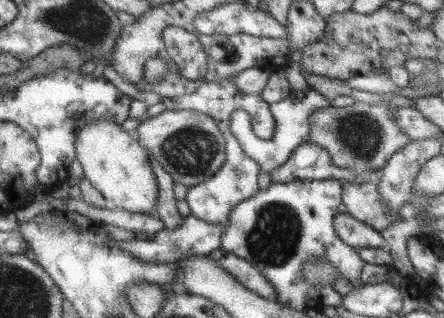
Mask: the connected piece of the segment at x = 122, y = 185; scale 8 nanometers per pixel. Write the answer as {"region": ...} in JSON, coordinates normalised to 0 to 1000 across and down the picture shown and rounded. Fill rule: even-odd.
{"region":[[[212,374],[176,412],[176,425],[171,425],[171,484],[176,509],[185,519],[191,560],[227,604],[236,629],[255,629],[259,642],[295,670],[354,673],[356,579],[351,547],[347,547],[329,465],[315,456],[300,415],[279,412],[268,387],[248,374]]]}

